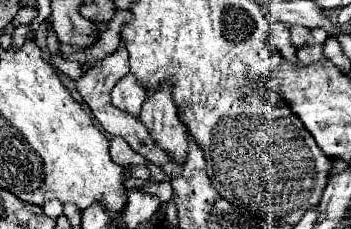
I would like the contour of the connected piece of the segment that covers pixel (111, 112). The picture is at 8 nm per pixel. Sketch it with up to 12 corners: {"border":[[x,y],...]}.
{"border":[[118,49],[78,79],[106,133],[126,139],[170,179],[182,175],[138,117],[114,107],[110,91],[129,72]]}

